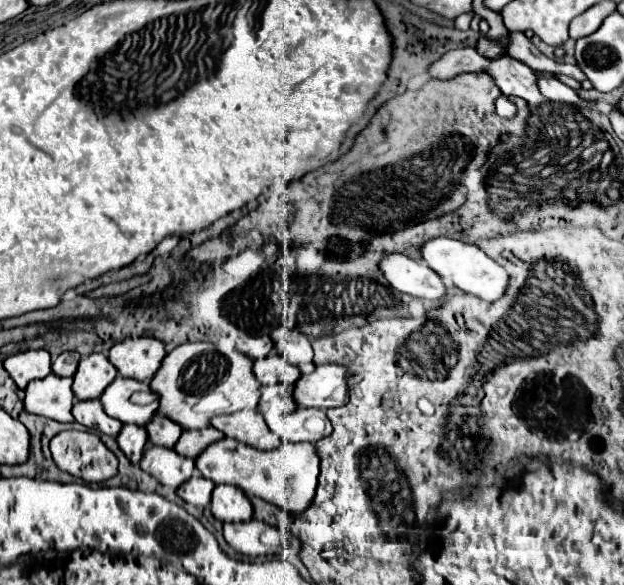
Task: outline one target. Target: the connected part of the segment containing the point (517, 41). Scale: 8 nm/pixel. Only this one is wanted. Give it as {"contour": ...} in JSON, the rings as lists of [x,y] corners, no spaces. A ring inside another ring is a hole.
{"contour":[[[509,33],[507,53],[513,59],[529,65],[535,71],[547,71],[547,73],[553,73],[553,75],[565,73],[565,75],[569,75],[569,77],[573,77],[577,81],[585,79],[585,75],[577,69],[577,65],[567,65],[567,63],[561,63],[561,61],[545,57],[541,51],[535,49],[535,45],[523,33]]]}

